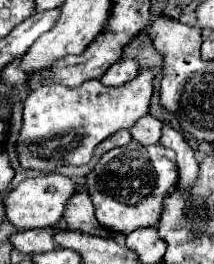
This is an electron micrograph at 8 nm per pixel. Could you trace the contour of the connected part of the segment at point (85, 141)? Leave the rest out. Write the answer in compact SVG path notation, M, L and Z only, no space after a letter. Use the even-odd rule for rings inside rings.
M146 69L138 73L136 79L132 79L124 87L108 89L98 79L84 81L76 89L68 89L62 85L42 85L32 89L24 99L24 111L22 111L22 129L18 133L16 153L18 161L24 169L36 169L36 171L54 171L62 165L86 165L92 159L92 153L98 143L102 143L106 137L120 129L130 129L142 115L148 113L150 97L152 97L152 69Z

